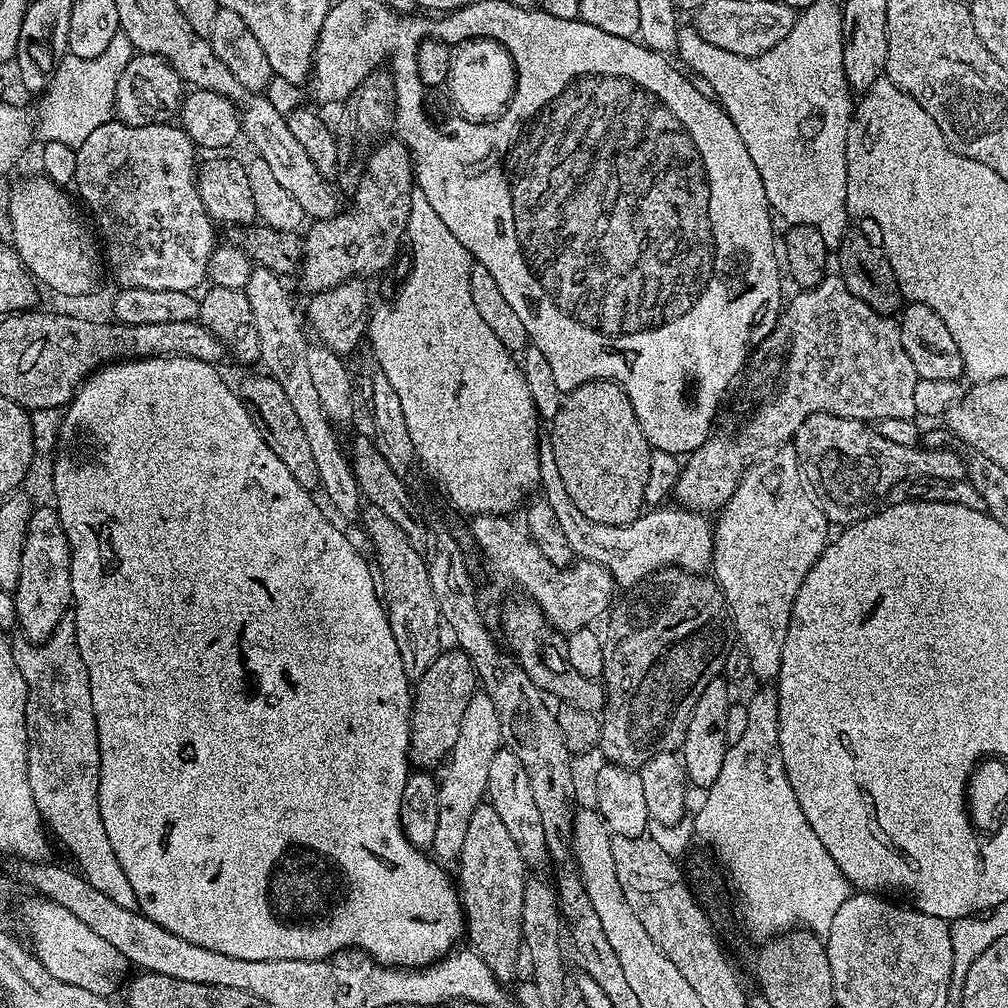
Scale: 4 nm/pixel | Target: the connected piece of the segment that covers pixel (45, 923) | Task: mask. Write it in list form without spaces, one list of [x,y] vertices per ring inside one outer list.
[[[35,899],[28,900],[21,906],[20,916],[24,919],[24,928],[28,931],[29,938],[32,939],[30,948],[38,958],[38,962],[42,962],[42,966],[46,966],[46,970],[50,970],[50,974],[54,974],[54,978],[60,979],[61,982],[70,982],[70,986],[82,986],[82,990],[91,990],[93,994],[105,998],[111,997],[111,992],[118,991],[120,983],[122,983],[122,988],[125,983],[124,971],[130,968],[129,960],[114,946],[110,946],[110,942],[106,942],[98,934],[94,934],[94,930],[90,930],[90,926],[86,926],[78,917],[70,914],[70,910],[66,910],[66,906],[58,906],[58,902],[53,900]]]

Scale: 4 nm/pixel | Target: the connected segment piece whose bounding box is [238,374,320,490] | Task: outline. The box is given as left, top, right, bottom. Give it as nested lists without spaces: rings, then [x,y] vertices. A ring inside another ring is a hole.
[[[267,374],[260,376],[248,376],[241,384],[238,384],[238,395],[248,408],[248,413],[252,416],[252,421],[258,426],[266,446],[278,454],[278,459],[286,465],[286,470],[298,478],[298,482],[309,490],[320,488],[320,478],[318,476],[318,465],[314,462],[314,453],[310,450],[310,442],[306,438],[305,431],[302,430],[302,422],[298,422],[298,414],[294,414],[294,409],[286,399],[286,393],[274,378]]]

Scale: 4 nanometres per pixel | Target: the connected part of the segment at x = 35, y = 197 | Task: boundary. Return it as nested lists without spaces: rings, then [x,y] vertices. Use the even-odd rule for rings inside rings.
[[[43,174],[22,181],[8,200],[8,220],[12,223],[10,240],[20,261],[43,287],[45,284],[60,296],[84,296],[96,284],[98,244],[90,228],[88,233],[83,218],[76,216],[73,197],[64,192],[67,191],[61,185]]]

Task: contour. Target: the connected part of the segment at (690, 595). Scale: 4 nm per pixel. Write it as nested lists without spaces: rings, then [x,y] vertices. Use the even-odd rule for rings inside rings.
[[[660,568],[644,580],[632,585],[611,609],[608,633],[603,633],[604,674],[606,689],[604,711],[600,722],[599,751],[610,764],[640,769],[659,752],[683,749],[686,726],[694,714],[694,702],[702,698],[702,690],[721,675],[728,651],[734,648],[734,629],[728,604],[722,590],[711,575],[687,572],[685,568]]]

